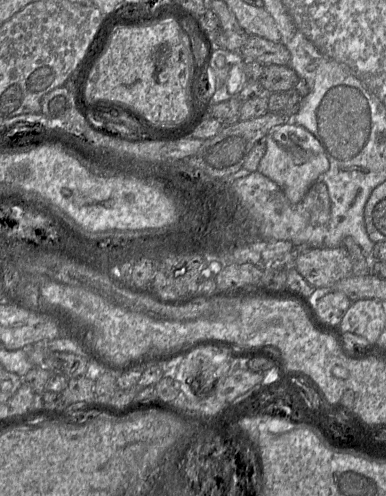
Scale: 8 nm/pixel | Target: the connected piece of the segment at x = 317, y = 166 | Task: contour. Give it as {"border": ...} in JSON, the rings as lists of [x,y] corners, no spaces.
{"border":[[[293,121],[272,128],[265,136],[265,145],[258,171],[277,183],[292,204],[300,203],[310,187],[330,167],[327,154],[317,138]]]}

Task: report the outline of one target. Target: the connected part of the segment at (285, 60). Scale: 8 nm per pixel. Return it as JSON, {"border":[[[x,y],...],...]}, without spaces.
{"border":[[[248,36],[240,48],[245,61],[256,61],[263,65],[289,65],[290,53],[281,42],[273,42],[260,36]]]}

